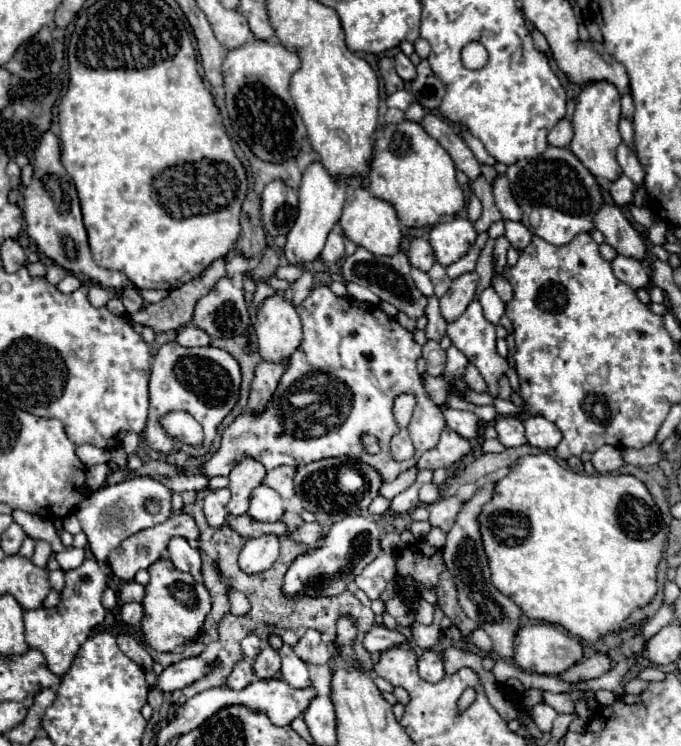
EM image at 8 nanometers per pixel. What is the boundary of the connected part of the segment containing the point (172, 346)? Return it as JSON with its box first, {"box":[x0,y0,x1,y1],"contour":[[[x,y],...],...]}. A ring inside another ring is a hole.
{"box":[146,342,240,458],"contour":[[[166,342],[158,354],[154,356],[152,362],[152,376],[148,384],[148,394],[150,394],[150,420],[146,426],[146,440],[152,450],[168,456],[178,450],[184,450],[188,456],[200,458],[208,452],[212,440],[216,438],[220,422],[230,414],[230,410],[236,406],[238,396],[240,396],[240,364],[232,354],[226,350],[214,348],[214,346],[204,346],[204,348],[184,348],[176,342]],[[174,410],[184,410],[192,414],[204,428],[204,444],[200,448],[188,448],[186,444],[172,442],[164,428],[160,426],[160,418],[168,412]]]}

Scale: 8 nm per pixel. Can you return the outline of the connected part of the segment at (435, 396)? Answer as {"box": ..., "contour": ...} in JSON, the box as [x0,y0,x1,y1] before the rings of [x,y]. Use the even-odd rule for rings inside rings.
{"box":[424,374,450,406],"contour":[[[424,374],[424,388],[426,388],[426,392],[428,392],[428,396],[438,404],[438,406],[444,406],[446,404],[446,398],[448,398],[448,394],[450,392],[446,392],[446,380],[442,378],[442,376],[438,376],[438,378],[434,378],[434,376],[428,376],[428,374]]]}

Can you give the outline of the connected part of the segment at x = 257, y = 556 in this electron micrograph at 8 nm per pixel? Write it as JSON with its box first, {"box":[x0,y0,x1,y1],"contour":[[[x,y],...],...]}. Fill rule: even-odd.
{"box":[238,534,280,574],"contour":[[[262,534],[260,538],[252,538],[246,542],[246,546],[240,552],[238,564],[248,574],[264,572],[276,562],[278,550],[280,538],[276,534]]]}

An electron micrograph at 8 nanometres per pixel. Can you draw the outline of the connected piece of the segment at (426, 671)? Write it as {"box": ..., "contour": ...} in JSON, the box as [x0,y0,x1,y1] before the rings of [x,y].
{"box":[418,650,444,682],"contour":[[[426,650],[418,658],[418,674],[426,682],[438,682],[444,678],[444,660],[438,652]]]}

